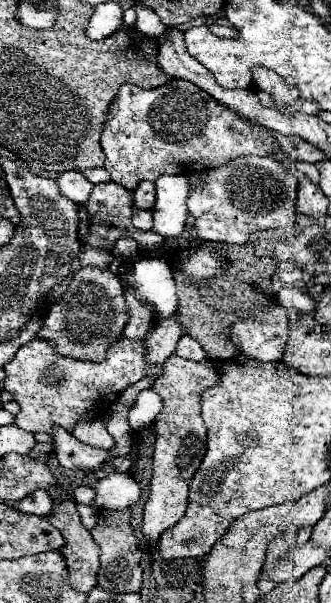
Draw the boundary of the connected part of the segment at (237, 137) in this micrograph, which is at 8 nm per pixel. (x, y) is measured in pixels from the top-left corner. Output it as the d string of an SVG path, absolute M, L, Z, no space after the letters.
M173 80L161 88L145 90L133 84L121 86L117 98L113 100L107 122L101 134L101 148L107 156L105 170L111 174L111 180L135 190L141 180L155 182L161 174L195 174L209 168L225 166L239 156L271 156L280 145L268 130L263 130L260 125L249 126L239 120L229 108L215 102L209 94L203 94L199 86L187 80Z

